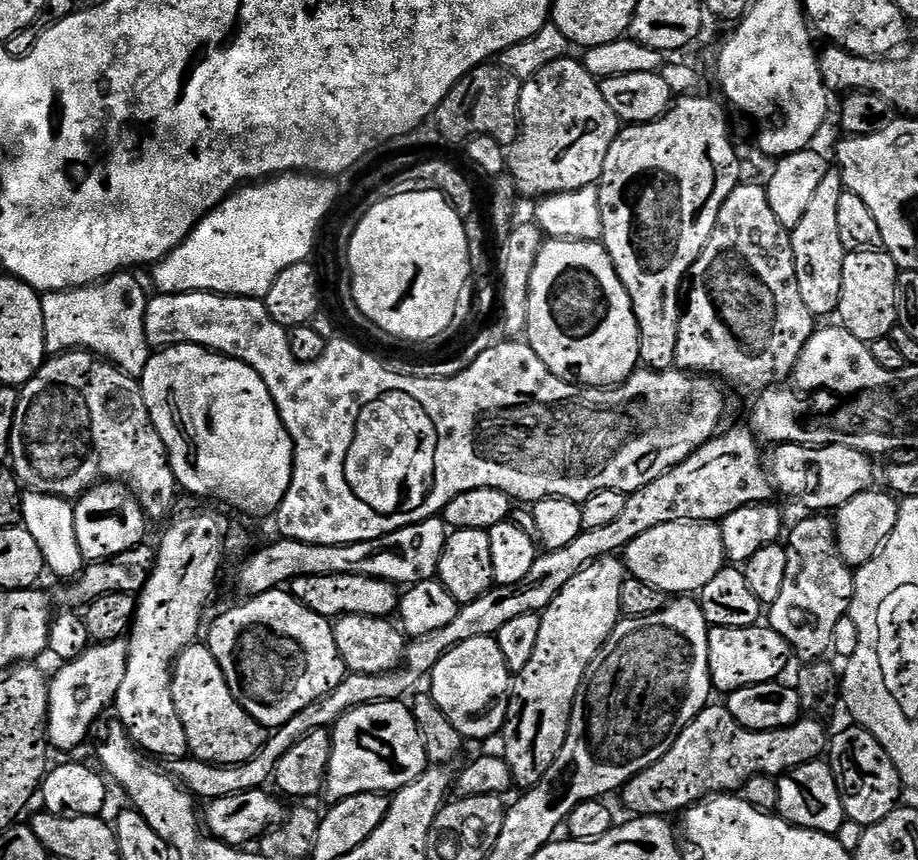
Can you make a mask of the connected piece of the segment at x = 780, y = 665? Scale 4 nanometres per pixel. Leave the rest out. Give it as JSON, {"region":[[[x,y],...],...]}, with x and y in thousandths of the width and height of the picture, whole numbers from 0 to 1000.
{"region":[[[786,728],[771,731],[771,773],[776,799],[781,806],[792,807],[800,802],[808,802],[813,798],[826,798],[840,791],[850,791],[853,781],[858,777],[858,766],[864,766],[863,752],[843,731],[836,728],[820,728],[817,730],[801,730]]]}

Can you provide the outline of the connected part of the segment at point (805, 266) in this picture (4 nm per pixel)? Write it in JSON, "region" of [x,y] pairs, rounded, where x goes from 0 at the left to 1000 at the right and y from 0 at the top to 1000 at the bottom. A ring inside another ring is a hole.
{"region":[[[902,199],[895,207],[891,222],[887,224],[887,231],[878,249],[874,249],[874,258],[861,266],[869,338],[874,341],[874,351],[878,351],[878,358],[886,370],[902,367],[905,363],[907,366],[915,357],[917,309],[922,294],[917,277],[913,273],[913,235],[916,234],[919,222],[919,209],[914,199]]]}

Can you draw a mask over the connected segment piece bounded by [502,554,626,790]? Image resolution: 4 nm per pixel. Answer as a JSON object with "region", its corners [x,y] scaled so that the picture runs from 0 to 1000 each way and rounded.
{"region":[[[671,644],[658,647],[625,667],[588,716],[586,748],[577,770],[559,790],[553,836],[547,848],[547,878],[563,917],[581,916],[603,891],[603,881],[617,863],[623,822],[638,779],[678,720],[675,697],[681,673],[679,650]]]}

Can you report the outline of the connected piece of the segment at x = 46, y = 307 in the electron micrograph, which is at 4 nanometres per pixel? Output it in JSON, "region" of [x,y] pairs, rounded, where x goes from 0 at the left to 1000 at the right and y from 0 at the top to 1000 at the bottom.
{"region":[[[136,314],[105,330],[49,341],[45,345],[49,408],[53,413],[98,408],[151,441],[161,424],[166,405],[158,388],[161,341],[146,321]]]}

